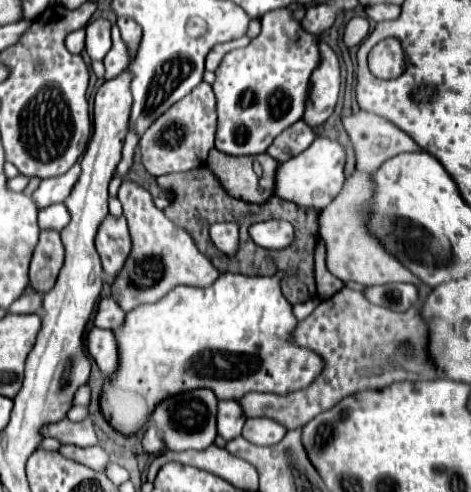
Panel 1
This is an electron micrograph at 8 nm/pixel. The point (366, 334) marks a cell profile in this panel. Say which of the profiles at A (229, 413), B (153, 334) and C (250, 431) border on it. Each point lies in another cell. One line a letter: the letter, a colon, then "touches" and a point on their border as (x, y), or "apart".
A: touches (242, 408)
B: touches (299, 388)
C: touches (269, 418)

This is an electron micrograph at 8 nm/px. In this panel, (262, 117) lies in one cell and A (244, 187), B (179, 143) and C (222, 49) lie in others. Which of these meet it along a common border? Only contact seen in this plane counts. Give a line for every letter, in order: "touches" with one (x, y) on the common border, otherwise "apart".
A: touches (238, 155)
B: touches (216, 114)
C: touches (232, 50)

